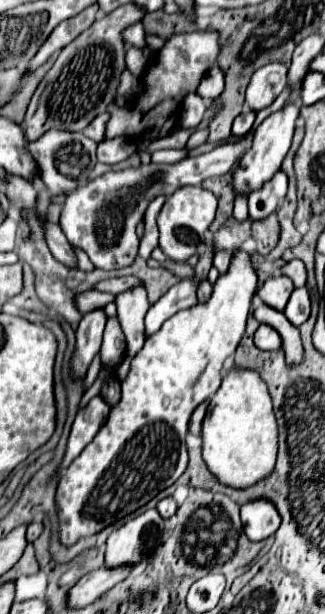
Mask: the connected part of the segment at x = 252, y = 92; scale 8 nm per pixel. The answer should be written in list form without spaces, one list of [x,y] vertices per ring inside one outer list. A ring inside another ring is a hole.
[[[282,63],[264,65],[250,79],[250,85],[246,89],[246,107],[254,109],[254,113],[270,107],[274,103],[274,99],[286,89],[286,85],[288,85],[286,65],[282,65]],[[270,75],[284,75],[284,77],[272,85]]]

